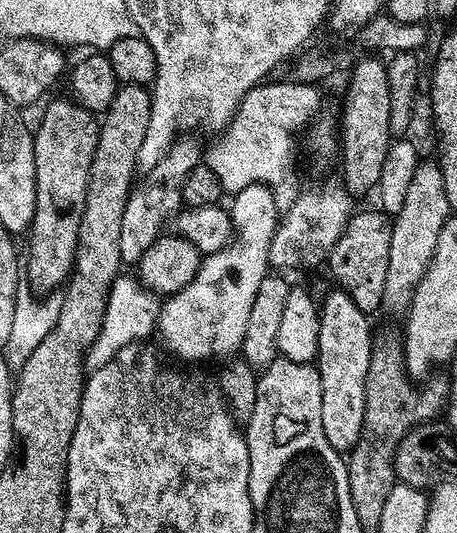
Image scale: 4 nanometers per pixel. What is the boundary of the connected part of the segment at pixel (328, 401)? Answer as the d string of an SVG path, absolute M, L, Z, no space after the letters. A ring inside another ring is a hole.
M333 290L326 297L320 300L320 334L318 335L318 355L316 357L316 367L320 374L320 423L324 425L324 438L328 438L328 442L337 452L348 454L356 446L356 442L360 442L360 430L364 426L364 398L366 397L366 379L368 378L368 366L372 362L372 350L374 349L375 337L370 337L370 320L371 317L367 313L360 310L360 306L356 306L356 302L352 302L352 298L348 298L348 294L341 290Z

